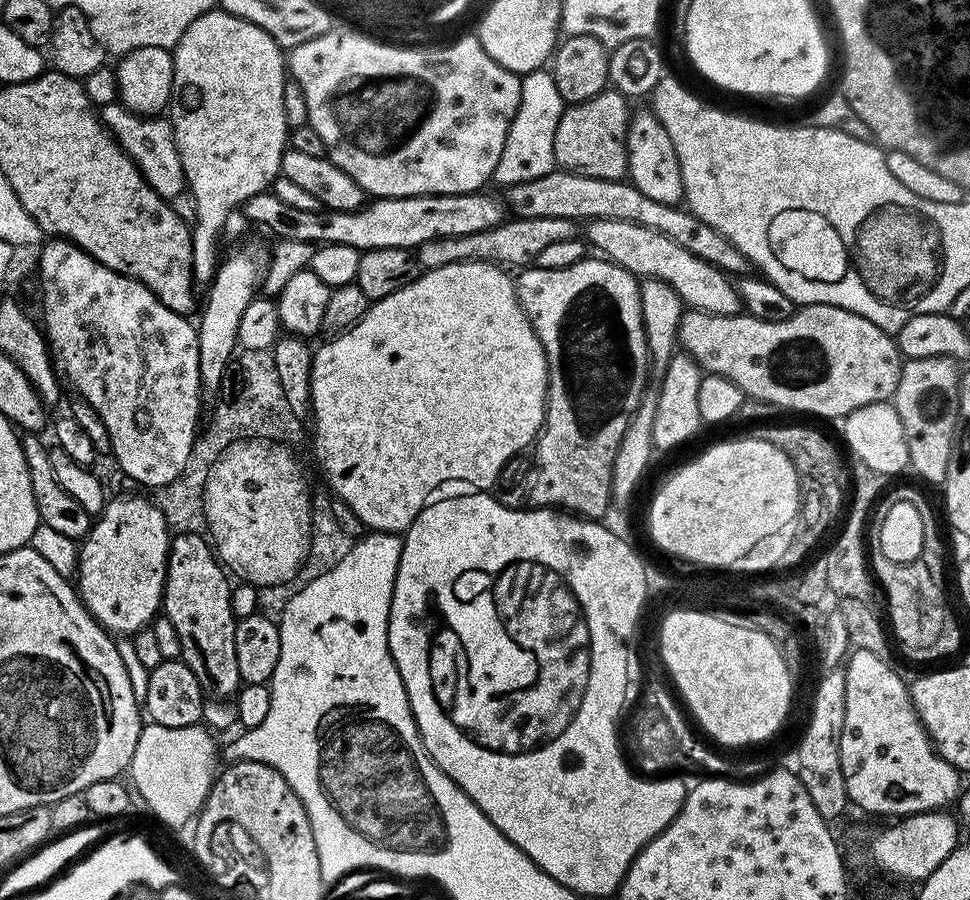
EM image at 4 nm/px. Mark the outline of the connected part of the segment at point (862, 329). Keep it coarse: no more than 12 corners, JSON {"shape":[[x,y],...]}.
{"shape":[[827,302],[685,311],[679,347],[745,397],[849,416],[895,397],[896,341]]}

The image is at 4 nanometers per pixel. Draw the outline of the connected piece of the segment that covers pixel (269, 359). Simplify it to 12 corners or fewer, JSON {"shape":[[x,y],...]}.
{"shape":[[269,350],[241,351],[244,385],[221,403],[186,470],[159,493],[172,534],[204,534],[206,478],[237,440],[293,442]]}

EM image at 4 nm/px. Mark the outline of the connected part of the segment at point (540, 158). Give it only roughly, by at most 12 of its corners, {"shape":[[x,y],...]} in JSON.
{"shape":[[551,71],[521,77],[495,183],[555,169],[565,107]]}

